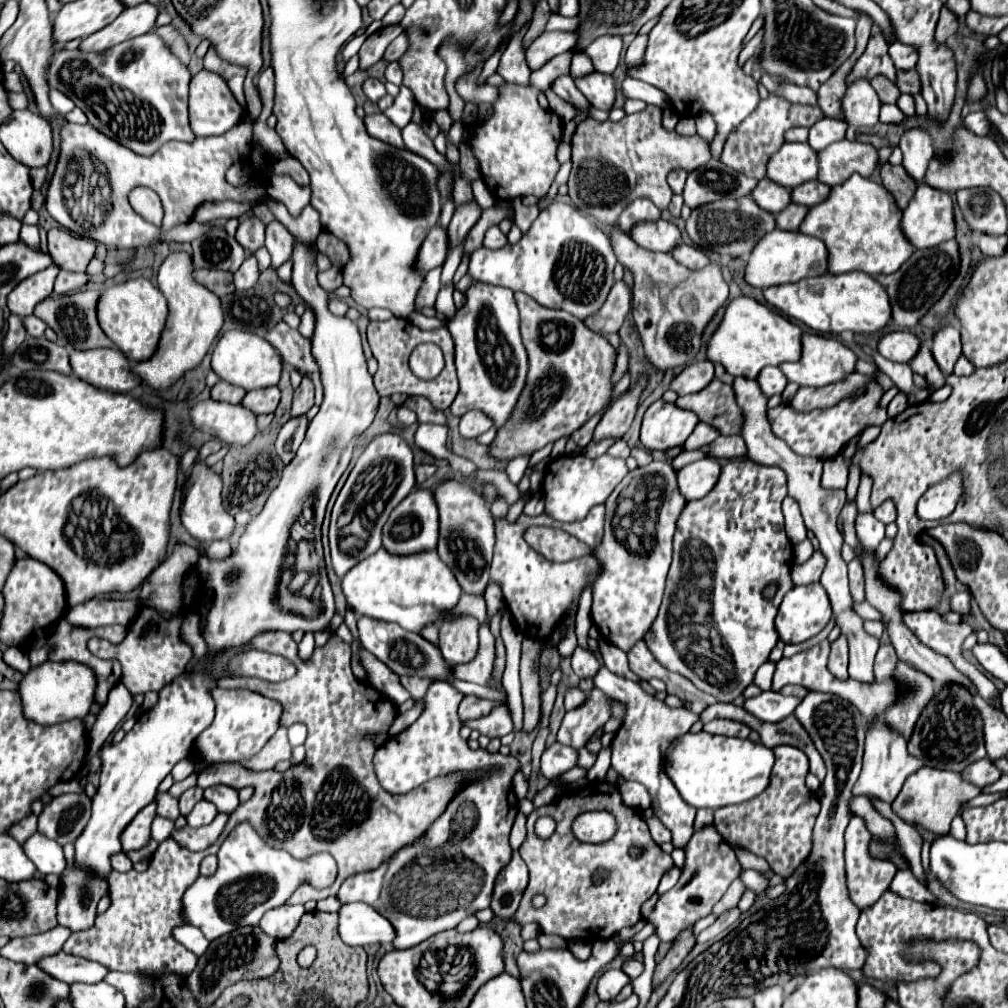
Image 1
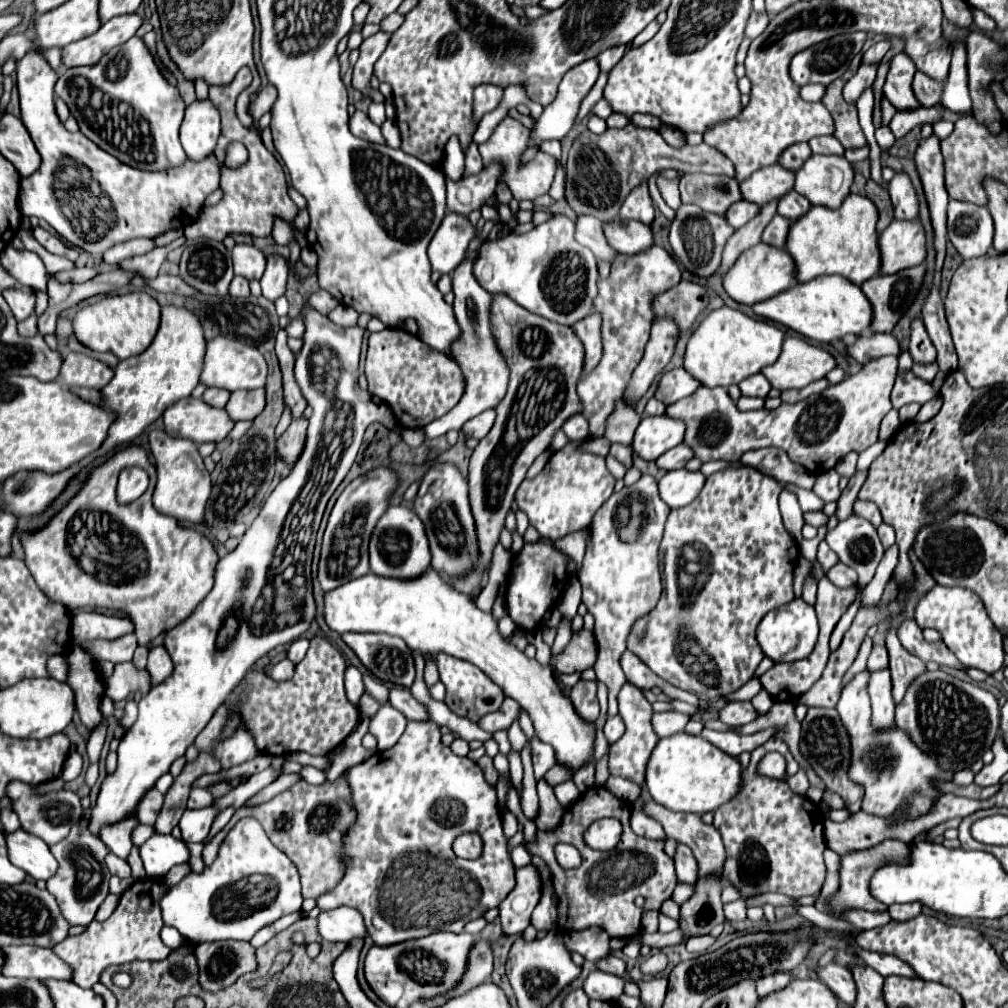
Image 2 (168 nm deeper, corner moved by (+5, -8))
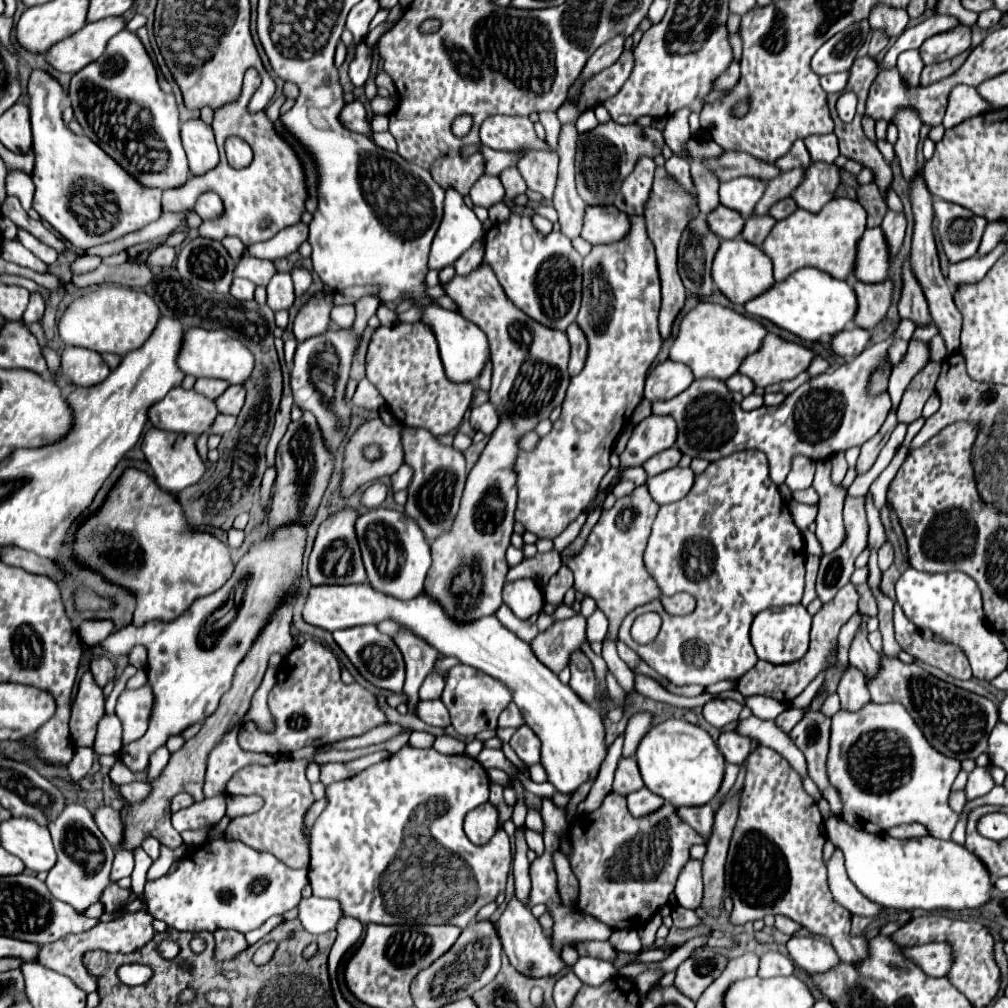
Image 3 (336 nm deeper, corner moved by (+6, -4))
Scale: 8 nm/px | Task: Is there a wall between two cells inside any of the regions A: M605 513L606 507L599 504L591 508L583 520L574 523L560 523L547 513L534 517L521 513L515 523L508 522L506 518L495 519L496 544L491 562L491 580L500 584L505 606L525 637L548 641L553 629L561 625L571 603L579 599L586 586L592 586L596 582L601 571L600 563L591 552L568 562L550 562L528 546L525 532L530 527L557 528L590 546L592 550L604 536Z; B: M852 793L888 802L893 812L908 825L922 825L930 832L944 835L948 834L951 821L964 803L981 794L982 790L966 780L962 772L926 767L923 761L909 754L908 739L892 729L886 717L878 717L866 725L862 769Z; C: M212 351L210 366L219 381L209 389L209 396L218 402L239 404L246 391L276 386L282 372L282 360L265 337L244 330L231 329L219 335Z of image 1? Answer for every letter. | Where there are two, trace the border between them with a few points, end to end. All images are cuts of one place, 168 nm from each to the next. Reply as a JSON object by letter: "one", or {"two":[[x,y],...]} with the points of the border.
{"A":"one","B":{"two":[[925,767],[923,766],[912,772],[903,781],[902,787],[891,803]]},"C":{"two":[[219,379],[239,385],[246,390]]}}

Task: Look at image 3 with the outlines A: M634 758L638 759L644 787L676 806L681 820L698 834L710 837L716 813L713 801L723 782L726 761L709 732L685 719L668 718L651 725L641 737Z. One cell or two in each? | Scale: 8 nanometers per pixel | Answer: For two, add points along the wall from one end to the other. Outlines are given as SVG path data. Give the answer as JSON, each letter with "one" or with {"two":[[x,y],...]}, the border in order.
{"A":{"two":[[712,803],[680,806],[677,809]]}}

